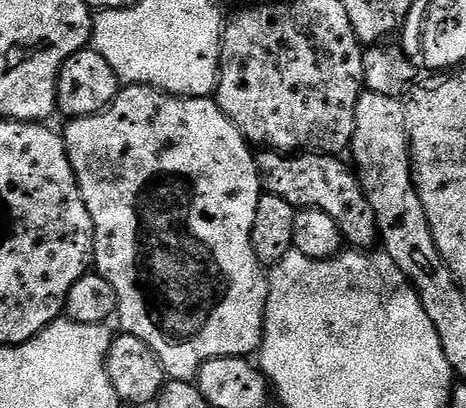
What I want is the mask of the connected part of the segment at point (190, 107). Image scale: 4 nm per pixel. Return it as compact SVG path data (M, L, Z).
M129 85L121 88L107 109L89 117L74 117L62 129L66 155L70 159L70 167L76 176L80 194L84 200L86 211L92 216L94 231L94 269L101 273L114 287L118 295L118 322L120 329L134 335L154 351L154 355L162 363L165 374L173 381L195 382L201 367L210 359L219 357L248 357L259 350L264 341L264 316L268 302L268 273L261 265L258 255L254 255L252 232L254 231L254 215L258 211L258 203L262 196L260 172L256 166L253 146L226 119L226 115L218 107L212 97L173 97L171 93L163 93L161 89L152 89L148 85Z

